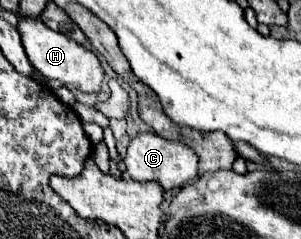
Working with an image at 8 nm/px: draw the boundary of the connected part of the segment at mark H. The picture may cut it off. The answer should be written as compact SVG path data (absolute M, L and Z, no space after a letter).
M21 18L19 20L19 34L21 34L23 48L25 48L27 56L29 56L29 62L45 78L61 80L63 86L77 88L77 90L81 90L85 94L99 94L101 92L101 84L105 80L105 72L103 72L101 62L95 56L95 52L85 50L83 46L79 46L77 42L69 40L67 36L63 36L59 32L53 32L41 20L35 22L35 20Z

